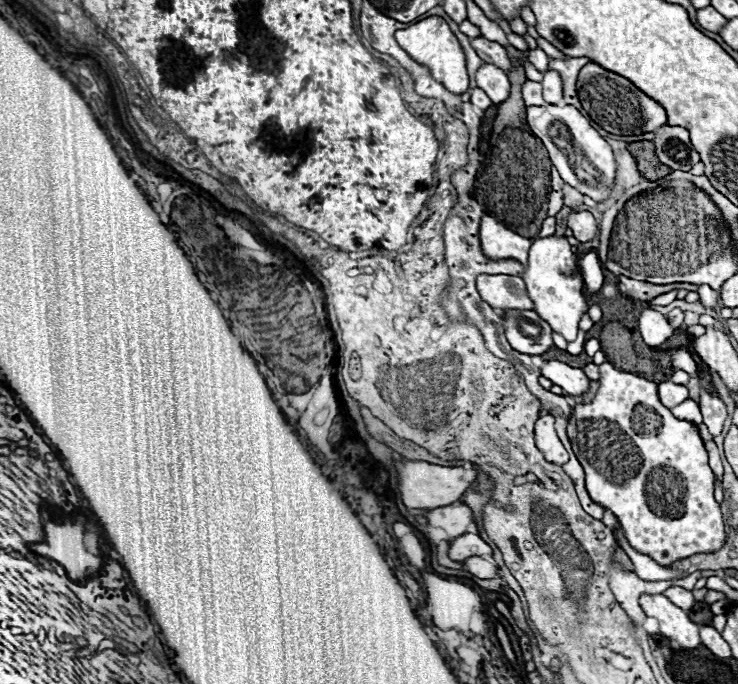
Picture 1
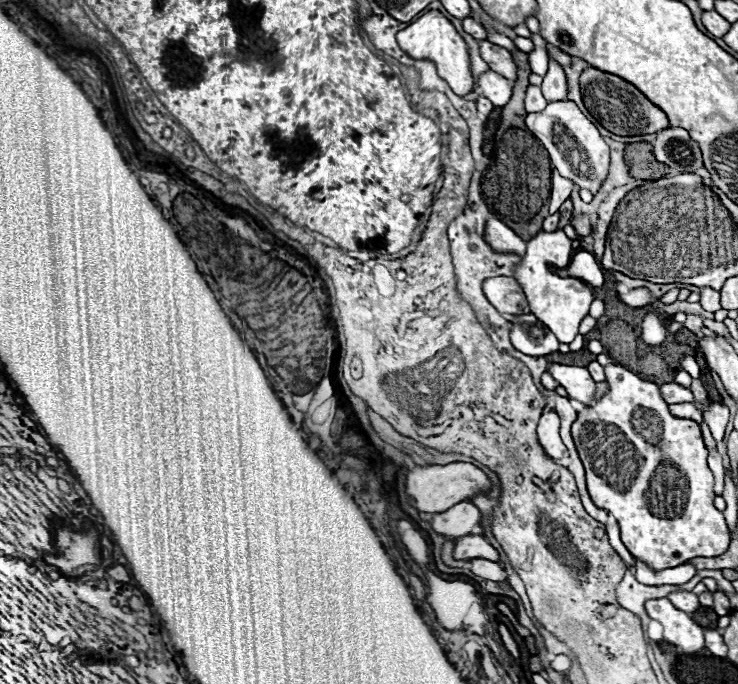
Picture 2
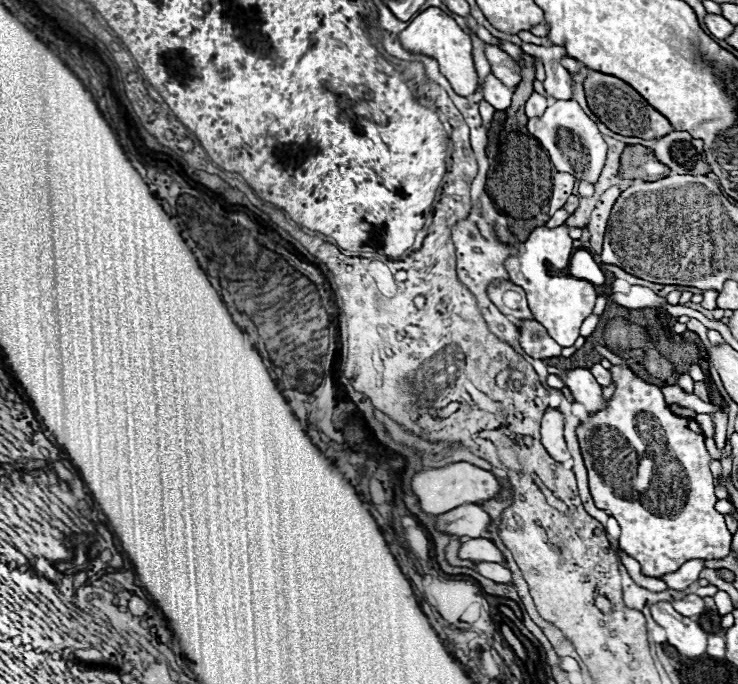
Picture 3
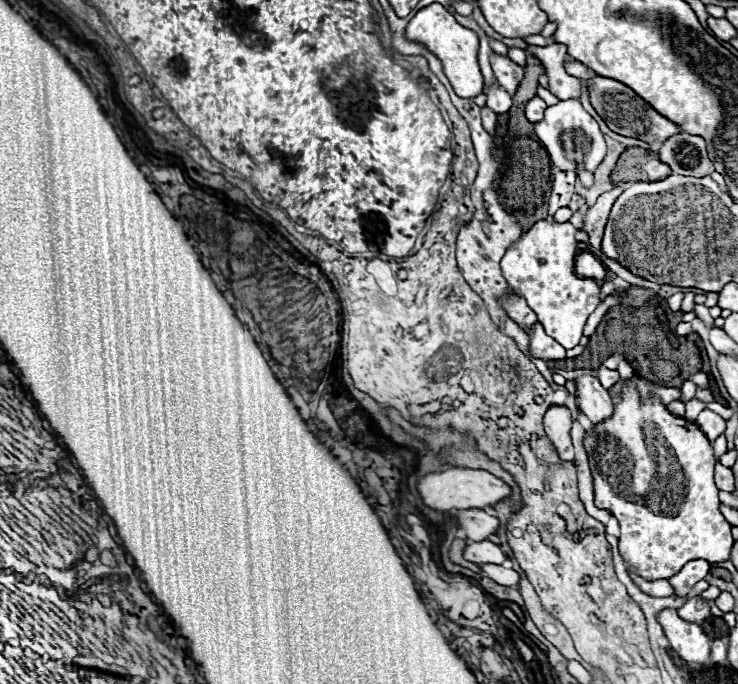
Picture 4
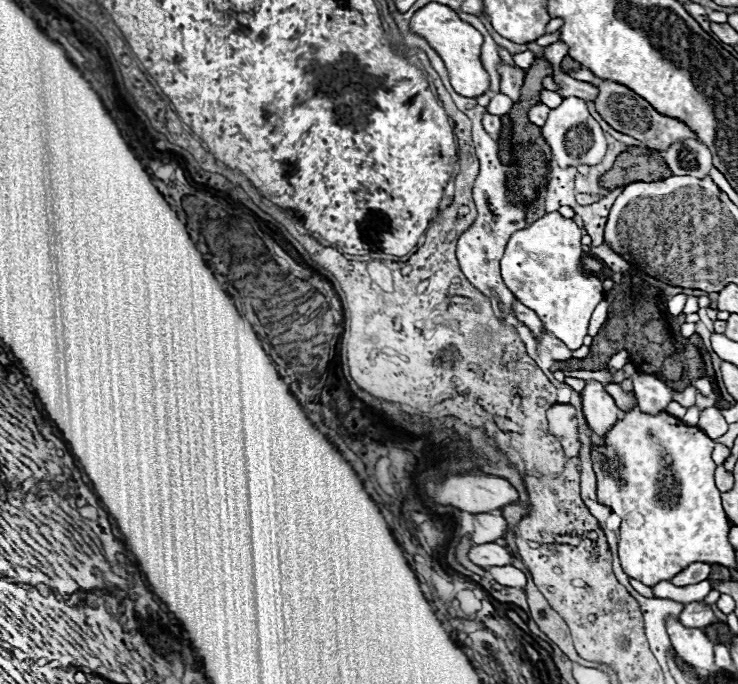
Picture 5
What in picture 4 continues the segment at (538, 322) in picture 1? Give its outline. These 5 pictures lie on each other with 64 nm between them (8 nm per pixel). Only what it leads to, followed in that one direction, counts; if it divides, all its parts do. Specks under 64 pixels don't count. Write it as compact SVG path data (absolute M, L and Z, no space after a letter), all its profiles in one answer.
M536 322L526 332L528 332L528 338L530 338L528 348L530 348L530 354L534 358L546 358L546 360L562 360L562 358L566 358L566 350L554 338L550 338L544 332L542 324Z

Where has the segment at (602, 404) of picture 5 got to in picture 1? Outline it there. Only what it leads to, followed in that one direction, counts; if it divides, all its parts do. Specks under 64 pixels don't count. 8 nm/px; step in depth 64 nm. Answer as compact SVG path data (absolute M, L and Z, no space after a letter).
M546 360L540 366L540 372L542 372L542 376L546 376L548 380L558 384L564 392L568 392L572 396L584 394L588 388L588 382L590 382L580 368L572 368L560 360Z

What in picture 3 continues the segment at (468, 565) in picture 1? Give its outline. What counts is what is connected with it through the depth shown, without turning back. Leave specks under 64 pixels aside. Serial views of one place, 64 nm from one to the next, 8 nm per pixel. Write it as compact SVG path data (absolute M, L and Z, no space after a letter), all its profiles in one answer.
M478 562L476 572L488 580L498 582L498 584L510 584L512 582L512 572L506 566L496 564L496 562Z

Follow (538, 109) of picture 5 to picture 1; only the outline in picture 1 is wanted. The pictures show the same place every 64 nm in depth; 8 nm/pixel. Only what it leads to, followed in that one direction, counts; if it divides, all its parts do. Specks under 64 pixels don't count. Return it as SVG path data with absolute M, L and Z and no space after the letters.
M526 80L522 84L522 98L524 98L526 106L544 104L544 100L542 100L542 84L540 82L532 82L532 80Z

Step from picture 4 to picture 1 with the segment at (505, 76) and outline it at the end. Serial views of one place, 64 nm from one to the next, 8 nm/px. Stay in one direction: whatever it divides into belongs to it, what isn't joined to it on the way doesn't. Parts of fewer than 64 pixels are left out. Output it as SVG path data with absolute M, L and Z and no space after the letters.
M482 36L470 38L470 44L472 44L472 48L478 52L478 56L480 56L484 62L496 64L498 68L502 68L504 72L508 72L510 60L508 60L508 56L506 56L506 50L504 50L500 44L490 42L490 40L482 38Z

